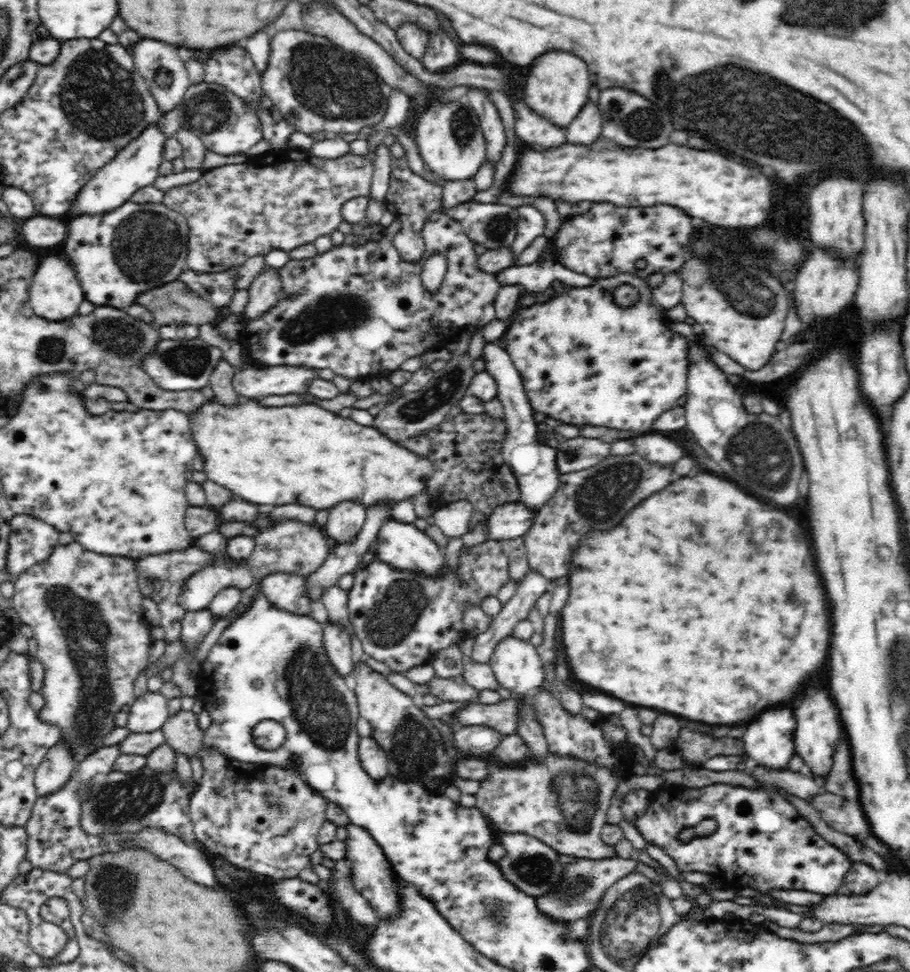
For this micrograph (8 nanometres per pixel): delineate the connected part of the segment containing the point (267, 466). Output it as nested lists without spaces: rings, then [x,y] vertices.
[[[212,397],[206,399],[201,405],[195,408],[195,411],[186,413],[189,422],[189,434],[196,443],[197,453],[202,455],[205,463],[203,471],[206,473],[208,479],[216,482],[220,486],[224,486],[231,490],[235,496],[244,501],[254,504],[301,504],[302,506],[309,506],[316,510],[329,510],[334,508],[336,504],[344,502],[344,500],[359,501],[364,508],[376,506],[376,504],[387,504],[387,506],[394,506],[396,502],[408,500],[422,494],[422,491],[427,488],[427,482],[432,478],[433,466],[432,461],[428,460],[426,456],[420,456],[397,442],[391,441],[382,434],[375,426],[362,426],[354,422],[353,419],[340,418],[330,410],[318,408],[318,404],[300,404],[300,406],[284,406],[284,408],[262,408],[256,400],[246,400],[244,404],[238,406],[222,406],[222,402],[218,398]]]

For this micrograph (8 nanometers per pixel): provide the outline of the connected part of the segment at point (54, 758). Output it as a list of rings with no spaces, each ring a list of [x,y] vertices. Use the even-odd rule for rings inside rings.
[[[61,740],[46,752],[42,764],[35,772],[37,796],[56,792],[69,780],[76,766],[76,760],[72,758],[71,752],[69,746]]]

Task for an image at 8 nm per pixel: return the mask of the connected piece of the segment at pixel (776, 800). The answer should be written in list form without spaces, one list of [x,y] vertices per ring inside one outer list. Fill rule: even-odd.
[[[712,784],[701,788],[664,785],[653,794],[649,803],[650,806],[633,820],[633,826],[644,837],[644,841],[662,848],[675,860],[679,870],[710,875],[722,887],[736,890],[748,887],[760,892],[806,890],[814,894],[832,895],[842,886],[853,863],[843,850],[816,834],[792,803],[784,800],[784,796],[776,794],[772,788],[748,790],[742,786],[732,788],[728,784]],[[706,818],[716,820],[717,828],[713,833],[693,836],[690,842],[681,842],[678,839],[680,830],[692,828],[695,821]]]

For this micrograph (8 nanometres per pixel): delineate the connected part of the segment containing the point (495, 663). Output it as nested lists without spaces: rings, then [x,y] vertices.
[[[508,636],[496,645],[488,663],[497,681],[518,695],[538,692],[546,680],[544,663],[536,647],[516,637]]]

